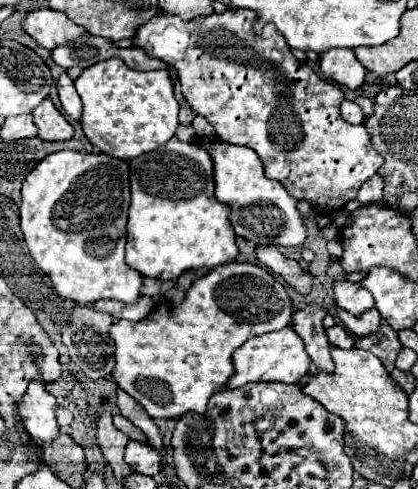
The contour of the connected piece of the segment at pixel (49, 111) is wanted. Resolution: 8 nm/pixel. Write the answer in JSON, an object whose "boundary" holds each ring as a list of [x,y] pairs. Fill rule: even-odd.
{"boundary":[[[47,98],[33,110],[33,122],[39,128],[41,140],[71,140],[73,126],[61,116],[61,112]]]}

